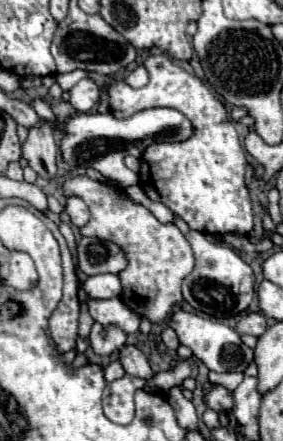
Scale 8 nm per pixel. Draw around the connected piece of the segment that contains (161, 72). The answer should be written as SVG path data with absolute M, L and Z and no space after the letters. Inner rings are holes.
M167 54L149 56L145 66L151 76L147 86L135 90L123 80L109 86L111 114L127 118L145 108L177 108L193 122L195 134L185 142L151 144L141 158L139 186L151 200L179 214L193 230L203 234L249 234L253 230L253 206L245 186L247 156L225 106L195 74L183 70Z

